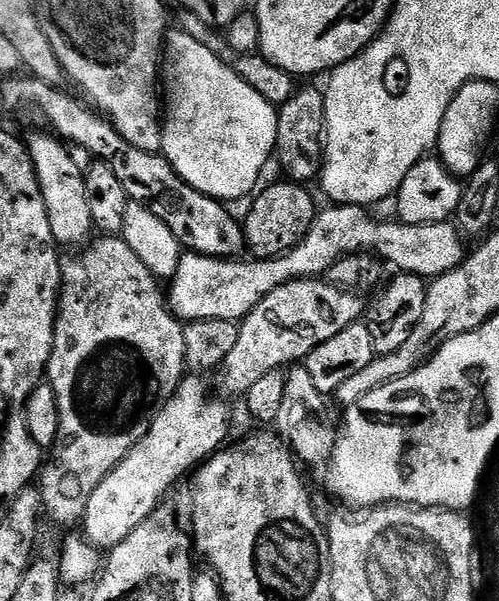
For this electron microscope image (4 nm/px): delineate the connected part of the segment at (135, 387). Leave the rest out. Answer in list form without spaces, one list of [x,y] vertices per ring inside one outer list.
[[[99,237],[86,248],[84,255],[79,255],[76,259],[71,259],[62,264],[63,282],[59,289],[59,310],[55,312],[55,336],[53,337],[53,349],[47,362],[45,372],[46,382],[57,393],[57,409],[59,410],[59,436],[54,447],[50,448],[48,457],[41,467],[41,474],[37,479],[39,497],[42,510],[55,523],[75,523],[78,524],[83,518],[83,511],[89,505],[89,497],[93,497],[93,489],[109,477],[109,473],[118,465],[120,461],[134,449],[135,446],[149,433],[157,413],[173,397],[173,393],[179,388],[179,382],[185,378],[185,333],[184,324],[176,319],[168,300],[165,298],[165,291],[161,288],[160,280],[155,278],[153,272],[145,269],[145,264],[141,262],[141,257],[129,249],[129,245],[122,237]]]

